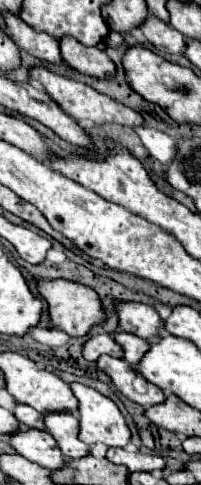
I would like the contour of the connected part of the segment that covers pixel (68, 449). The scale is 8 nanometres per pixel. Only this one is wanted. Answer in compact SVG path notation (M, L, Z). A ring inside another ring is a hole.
M66 412L46 414L46 428L56 438L62 454L66 458L84 458L90 454L90 446L86 446L78 438L78 418Z

